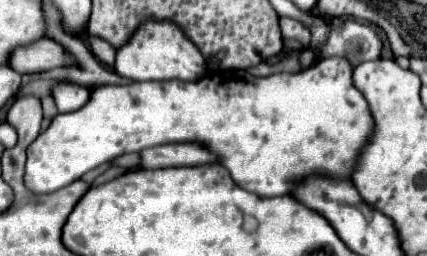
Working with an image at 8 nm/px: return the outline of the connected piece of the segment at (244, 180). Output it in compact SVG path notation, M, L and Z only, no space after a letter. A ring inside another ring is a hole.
M323 58L323 60L319 60L317 64L313 64L311 68L303 70L303 72L297 72L297 74L285 74L283 72L283 74L267 76L267 78L255 78L245 70L227 70L227 72L213 72L213 74L203 76L197 82L179 82L179 80L171 80L171 82L133 82L133 84L127 84L127 86L101 86L101 88L95 88L91 92L89 104L85 108L81 108L77 112L69 112L69 114L57 114L53 118L51 126L45 132L41 132L35 142L29 144L29 148L27 148L27 166L25 166L25 176L23 176L25 186L35 194L51 194L51 192L57 192L57 190L69 186L71 182L75 182L77 178L81 178L89 170L93 170L93 168L97 168L97 166L101 166L105 162L111 162L111 160L115 160L115 158L119 158L123 154L141 152L145 148L153 148L153 146L169 144L169 142L201 142L203 146L207 146L211 152L217 154L219 162L231 172L231 178L243 190L253 192L253 194L257 194L261 198L273 198L273 196L289 194L291 188L297 182L301 182L301 178L305 178L305 176L309 176L313 172L327 174L327 176L339 176L339 178L349 178L351 176L351 170L355 166L355 158L359 156L363 144L371 136L373 120L371 120L369 106L367 106L365 98L353 86L353 80L351 80L353 68L349 66L347 60L343 60L343 58Z

